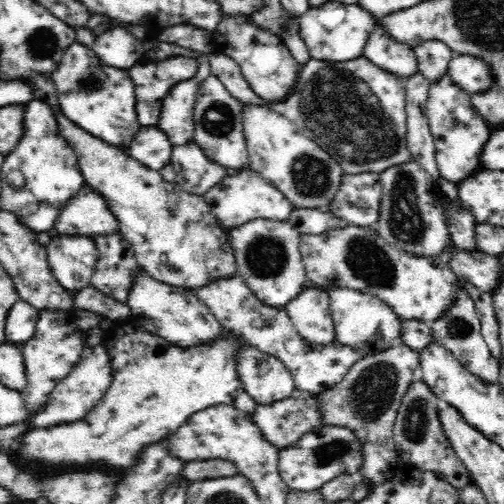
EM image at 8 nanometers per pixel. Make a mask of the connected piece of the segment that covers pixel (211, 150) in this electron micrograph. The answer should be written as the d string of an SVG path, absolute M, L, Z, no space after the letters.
M210 75L202 82L196 96L193 117L195 124L193 141L198 143L208 159L226 167L231 173L248 168L249 156L242 126L242 102L234 98L214 75Z

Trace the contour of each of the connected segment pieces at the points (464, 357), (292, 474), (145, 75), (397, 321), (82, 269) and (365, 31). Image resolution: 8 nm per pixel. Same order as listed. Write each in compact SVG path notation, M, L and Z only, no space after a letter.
M464 279L458 280L451 306L436 321L430 322L431 330L435 342L448 350L460 364L475 373L484 382L496 384L499 382L501 371L499 361L491 356L487 342L484 340L480 318L476 313L476 305L466 289L466 283Z
M317 427L289 447L279 449L278 468L283 481L292 491L320 489L323 484L344 472L358 475L361 465L360 441L348 428Z
M181 56L159 63L143 59L127 71L134 82L139 126L156 127L168 90L178 82L192 78L197 71L197 62Z
M332 288L326 292L330 295L330 311L334 320L336 341L366 355L374 355L403 344L401 340L403 320L388 304L369 292L359 292L350 288Z
M53 234L45 249L52 275L64 289L75 292L90 286L99 259L93 237Z
M328 1L323 5L308 9L293 20L298 25L298 36L308 47L310 58L340 63L362 57L364 44L377 18L364 10L359 3L342 4Z

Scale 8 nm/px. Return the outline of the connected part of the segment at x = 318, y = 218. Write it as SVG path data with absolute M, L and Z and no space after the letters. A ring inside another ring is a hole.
M294 208L287 220L296 230L302 234L320 234L326 230L342 228L346 222L334 217L326 209Z

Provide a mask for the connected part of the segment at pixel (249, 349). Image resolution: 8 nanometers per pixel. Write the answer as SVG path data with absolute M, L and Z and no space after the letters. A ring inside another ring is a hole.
M248 344L238 354L237 374L257 404L284 400L295 391L294 379L288 368L274 356Z

